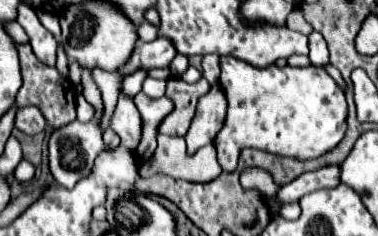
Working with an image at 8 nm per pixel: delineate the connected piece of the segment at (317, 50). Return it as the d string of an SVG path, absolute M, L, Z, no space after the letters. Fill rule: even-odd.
M311 32L309 34L309 58L315 66L325 66L329 64L329 52L327 52L327 44L325 38L319 32Z

